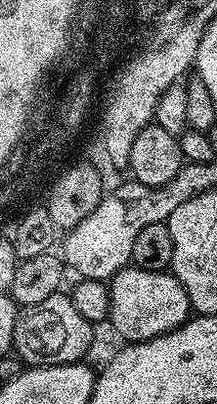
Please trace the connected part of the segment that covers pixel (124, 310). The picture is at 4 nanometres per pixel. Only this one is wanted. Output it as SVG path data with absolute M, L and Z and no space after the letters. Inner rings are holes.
M128 265L117 275L114 275L109 283L109 317L108 326L113 326L113 331L119 338L125 339L126 344L142 343L148 339L159 337L163 333L173 331L176 327L181 327L191 318L191 308L189 298L179 285L179 281L169 271L148 271L138 267Z

